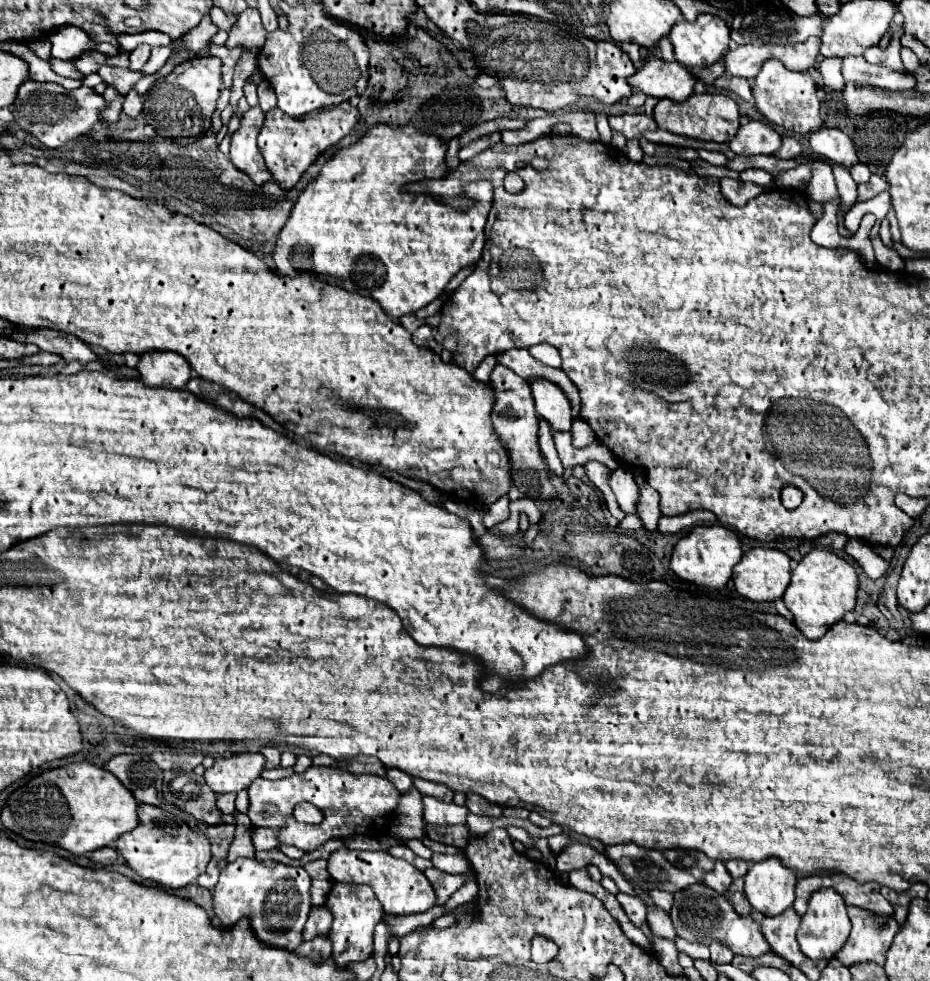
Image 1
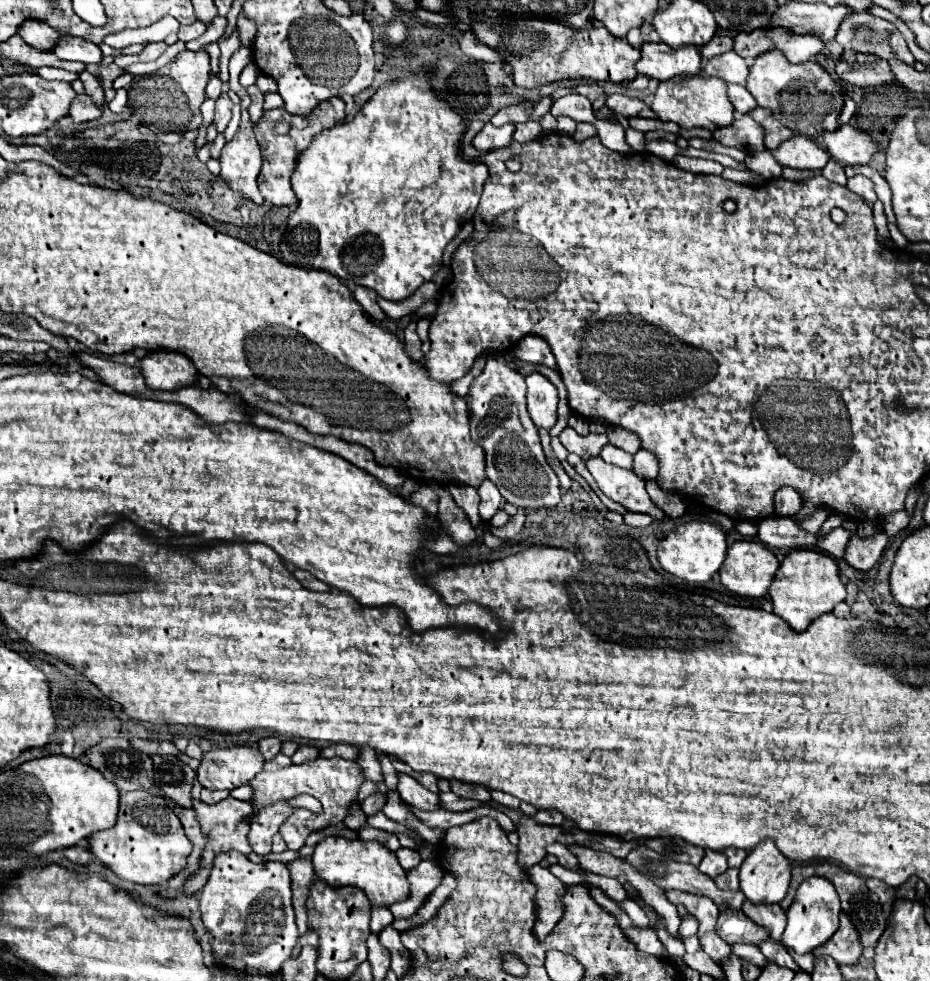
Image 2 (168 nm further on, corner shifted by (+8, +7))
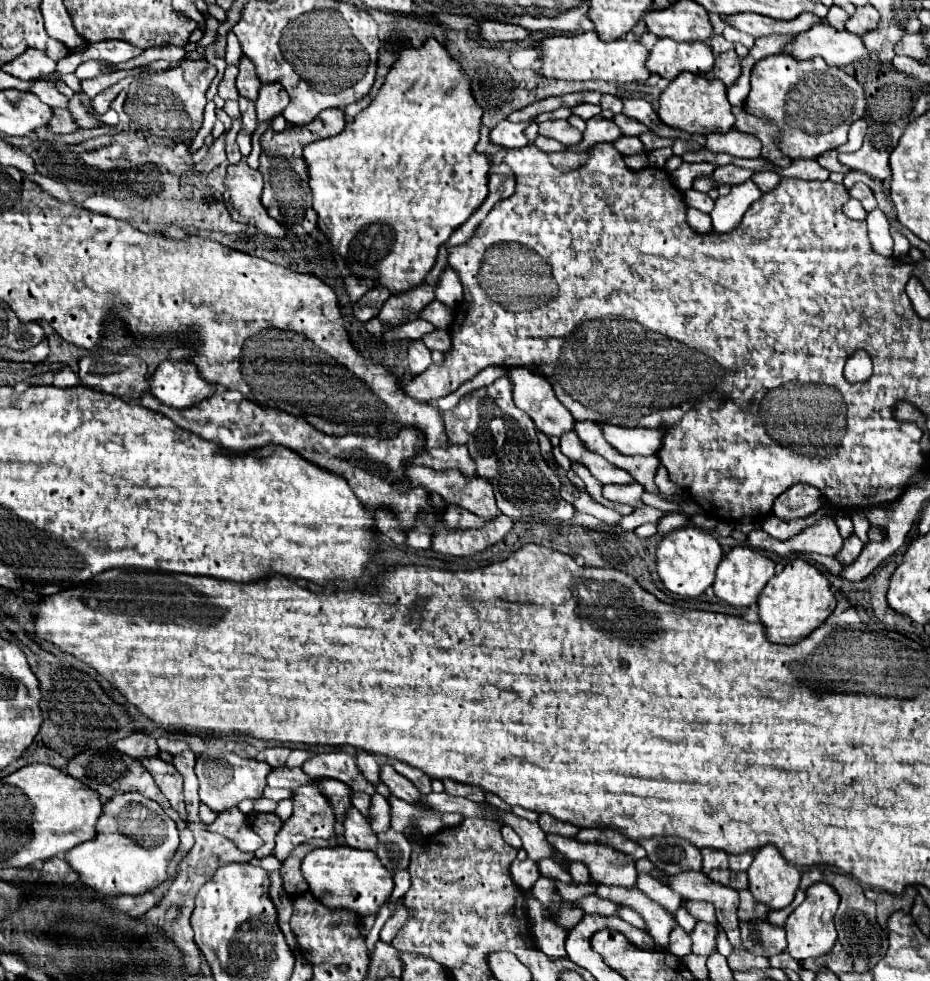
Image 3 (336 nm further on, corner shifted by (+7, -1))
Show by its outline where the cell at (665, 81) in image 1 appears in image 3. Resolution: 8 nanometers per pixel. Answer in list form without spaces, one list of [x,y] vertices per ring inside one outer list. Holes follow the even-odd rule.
[[[659,40],[649,52],[647,68],[667,80],[677,78],[679,72],[705,74],[713,68],[713,50],[705,44],[677,44],[675,40]]]

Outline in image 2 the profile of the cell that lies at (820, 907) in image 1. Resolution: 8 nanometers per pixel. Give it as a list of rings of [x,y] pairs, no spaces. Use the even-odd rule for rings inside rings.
[[[826,878],[804,880],[796,892],[792,906],[788,908],[788,926],[786,926],[784,938],[782,938],[784,946],[792,948],[796,954],[808,954],[814,948],[822,946],[836,932],[836,928],[840,924],[840,920],[838,920],[840,912],[840,898],[838,898],[832,882],[828,882]]]

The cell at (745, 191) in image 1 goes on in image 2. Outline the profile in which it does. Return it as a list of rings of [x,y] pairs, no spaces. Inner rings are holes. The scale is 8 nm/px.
[[[676,156],[672,160],[674,166],[694,172],[694,174],[722,174],[724,166],[712,162],[712,160],[702,160],[702,158],[686,158],[686,156]]]

